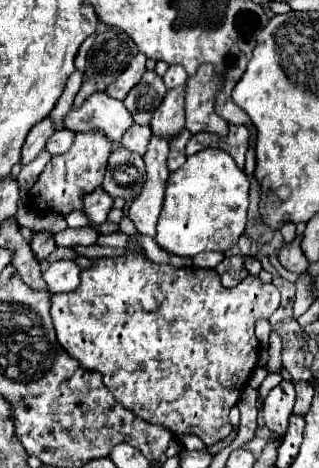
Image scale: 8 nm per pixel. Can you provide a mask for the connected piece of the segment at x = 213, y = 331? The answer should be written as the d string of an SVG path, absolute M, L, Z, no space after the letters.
M133 236L127 248L133 252L121 258L93 260L91 268L81 272L81 286L73 294L51 296L57 340L69 356L81 362L81 368L99 372L117 402L137 418L165 426L177 440L195 434L207 446L213 446L233 430L229 410L249 382L261 350L255 338L255 322L277 310L279 290L273 284L263 284L257 276L247 276L235 288L225 288L215 270L155 264L135 252L141 246Z

